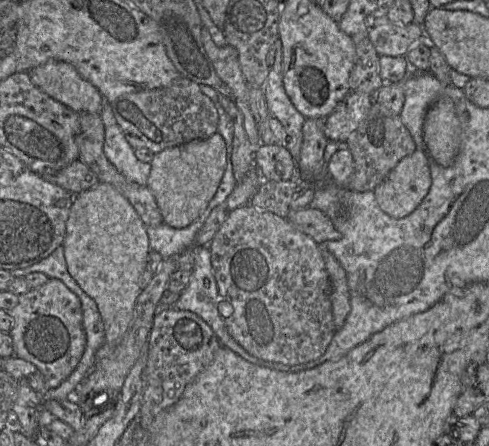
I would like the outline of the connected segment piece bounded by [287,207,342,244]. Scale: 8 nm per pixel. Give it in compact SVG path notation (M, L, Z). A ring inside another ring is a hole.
M307 207L291 212L287 220L318 244L339 240L342 234L334 227L331 219L321 210Z

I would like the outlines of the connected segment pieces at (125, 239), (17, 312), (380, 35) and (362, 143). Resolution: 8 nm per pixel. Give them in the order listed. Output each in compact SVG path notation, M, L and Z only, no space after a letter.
M98 182L74 196L61 246L69 274L96 302L104 324L105 340L95 354L97 363L119 345L134 318L150 253L147 227L114 186Z
M50 278L43 285L18 297L18 304L6 310L14 319L9 332L14 355L35 365L44 376L47 389L54 389L76 369L86 347L81 302L56 278Z
M376 16L373 26L368 27L367 36L378 55L405 56L423 33L422 25L412 22L397 26L387 16Z
M373 95L373 102L369 114L357 129L349 135L344 143L351 152L354 161L354 172L347 188L355 192L373 191L388 176L400 160L411 155L417 149L410 132L402 123L400 115L383 115L375 103L374 97L375 95Z

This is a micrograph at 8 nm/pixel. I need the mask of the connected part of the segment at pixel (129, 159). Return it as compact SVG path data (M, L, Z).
M105 103L101 111L105 139L103 151L111 164L129 181L146 186L151 172L151 163L138 160L135 149L129 144L118 125L111 103Z

